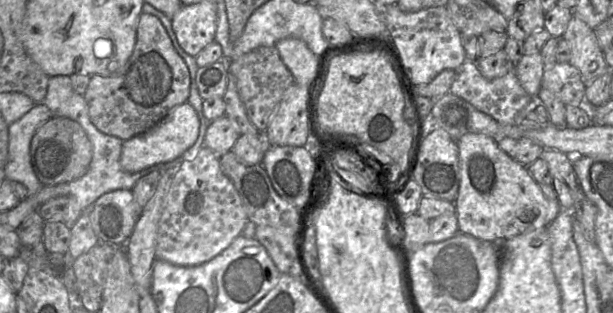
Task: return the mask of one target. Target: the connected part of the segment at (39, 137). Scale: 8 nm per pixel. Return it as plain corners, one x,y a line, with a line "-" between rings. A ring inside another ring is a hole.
53,116
41,125
31,140
33,170
43,186
54,186
82,178
92,160
92,146
81,125
67,117

